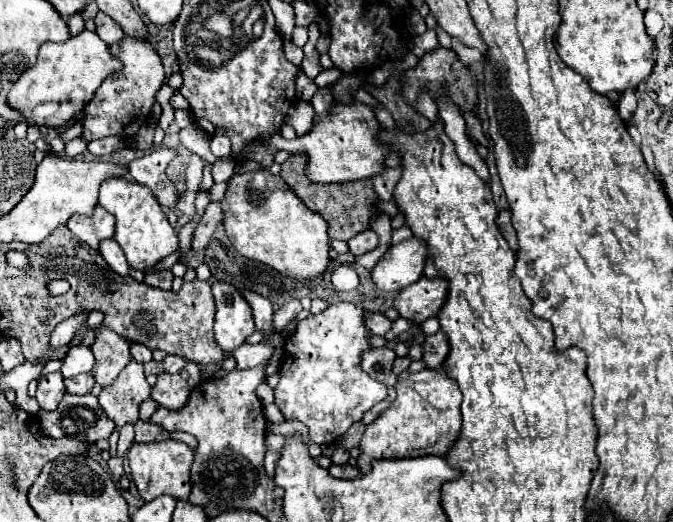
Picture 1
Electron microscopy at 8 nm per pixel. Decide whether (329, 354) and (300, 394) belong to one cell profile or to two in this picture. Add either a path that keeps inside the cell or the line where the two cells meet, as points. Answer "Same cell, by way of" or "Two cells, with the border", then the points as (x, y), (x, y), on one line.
Same cell, by way of (331, 363), (301, 388)

